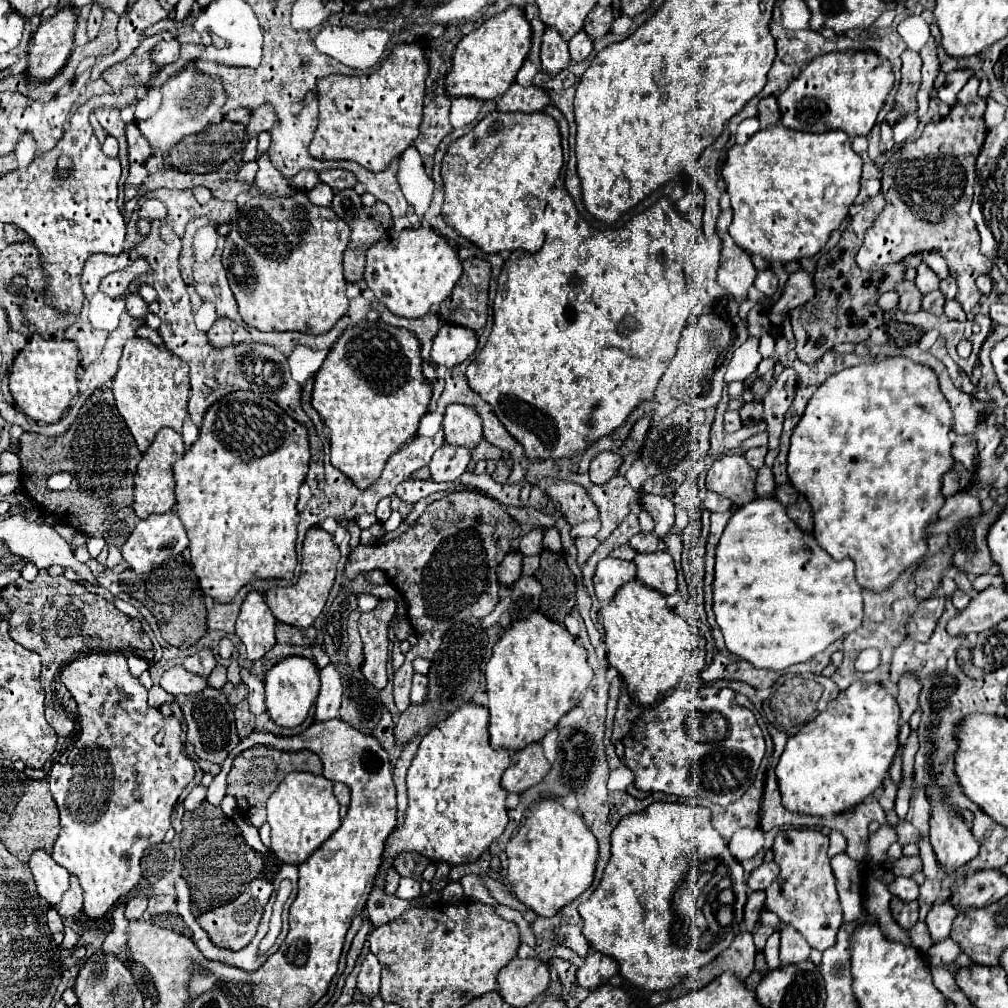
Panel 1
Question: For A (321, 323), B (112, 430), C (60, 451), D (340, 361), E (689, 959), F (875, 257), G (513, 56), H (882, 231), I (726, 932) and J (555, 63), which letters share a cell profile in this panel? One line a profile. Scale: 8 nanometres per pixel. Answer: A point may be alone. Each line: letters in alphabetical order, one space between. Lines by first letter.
A
B C
D
E I
F H
G
J

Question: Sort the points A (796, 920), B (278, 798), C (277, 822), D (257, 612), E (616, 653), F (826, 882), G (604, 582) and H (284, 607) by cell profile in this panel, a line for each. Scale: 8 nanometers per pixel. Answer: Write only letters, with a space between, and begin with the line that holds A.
A F
B C
D
E
G
H

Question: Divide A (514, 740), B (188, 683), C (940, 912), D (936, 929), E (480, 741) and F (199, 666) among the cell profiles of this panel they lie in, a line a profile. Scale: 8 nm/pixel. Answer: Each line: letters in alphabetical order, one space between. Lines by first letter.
A
B
C D
E
F

